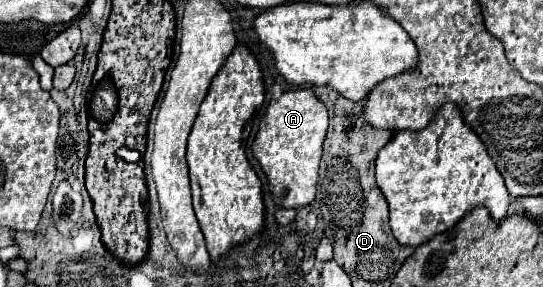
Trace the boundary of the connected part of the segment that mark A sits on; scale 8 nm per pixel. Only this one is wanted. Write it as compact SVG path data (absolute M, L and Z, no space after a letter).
M309 88L283 92L277 102L269 104L251 150L269 180L269 190L277 206L299 208L309 206L315 200L325 134L327 110Z

